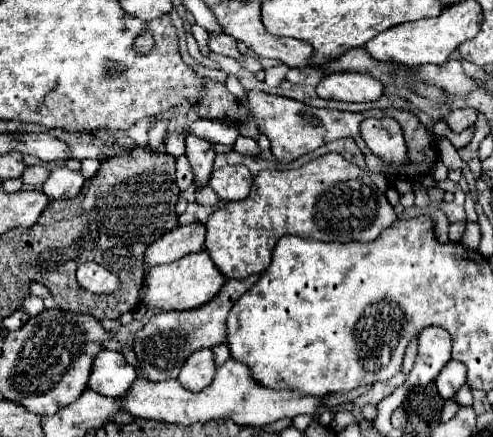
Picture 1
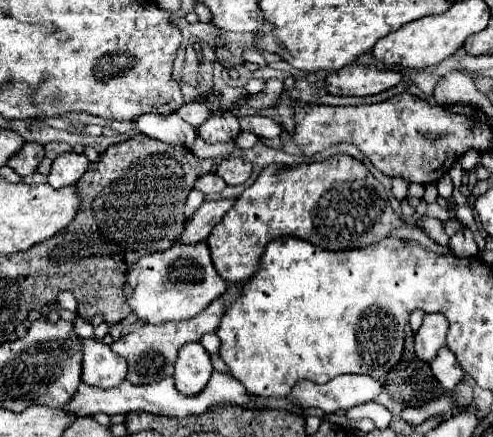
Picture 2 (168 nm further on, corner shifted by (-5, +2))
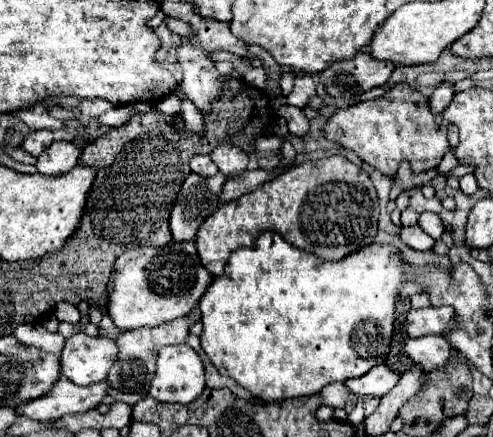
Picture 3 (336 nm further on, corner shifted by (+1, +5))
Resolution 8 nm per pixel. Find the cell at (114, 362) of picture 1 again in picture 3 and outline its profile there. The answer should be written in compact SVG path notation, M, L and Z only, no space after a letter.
M78 332L78 334L74 334L66 340L66 346L60 354L60 372L78 386L96 384L96 382L102 382L108 376L108 370L112 368L116 354L118 354L118 348L116 348L114 340L104 338L104 336L92 338L84 332Z

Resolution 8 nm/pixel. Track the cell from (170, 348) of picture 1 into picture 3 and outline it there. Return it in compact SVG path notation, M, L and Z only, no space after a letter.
M194 310L188 316L176 318L168 324L156 326L156 328L134 328L134 330L126 330L116 338L116 346L120 348L118 358L114 362L114 366L108 372L108 382L112 384L112 388L122 390L122 392L136 392L140 396L148 394L148 384L152 382L152 376L156 372L156 356L158 350L162 346L170 346L170 344L184 344L188 334L190 334L190 326L194 322L200 320L200 312Z

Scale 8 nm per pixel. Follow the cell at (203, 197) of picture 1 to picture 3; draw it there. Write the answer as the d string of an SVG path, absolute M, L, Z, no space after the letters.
M194 156L190 160L190 170L198 176L216 176L218 174L218 168L210 160L210 156Z

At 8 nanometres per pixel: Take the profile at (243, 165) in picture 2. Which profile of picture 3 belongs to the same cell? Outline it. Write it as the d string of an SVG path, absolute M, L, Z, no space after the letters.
M220 144L212 152L210 158L220 168L220 172L230 178L240 176L240 172L246 172L246 166L248 166L248 154L236 146L228 146L228 144Z

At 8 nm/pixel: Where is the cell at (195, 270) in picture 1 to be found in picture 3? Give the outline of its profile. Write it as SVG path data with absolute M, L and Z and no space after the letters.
M192 240L172 242L162 248L142 248L142 252L136 258L130 258L120 270L122 272L114 272L116 276L108 284L108 316L120 330L160 326L190 314L214 278L200 264Z

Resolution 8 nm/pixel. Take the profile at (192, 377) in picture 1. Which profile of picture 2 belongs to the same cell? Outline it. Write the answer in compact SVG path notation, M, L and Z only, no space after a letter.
M186 343L174 363L174 383L184 397L198 395L212 375L210 355L200 343Z

